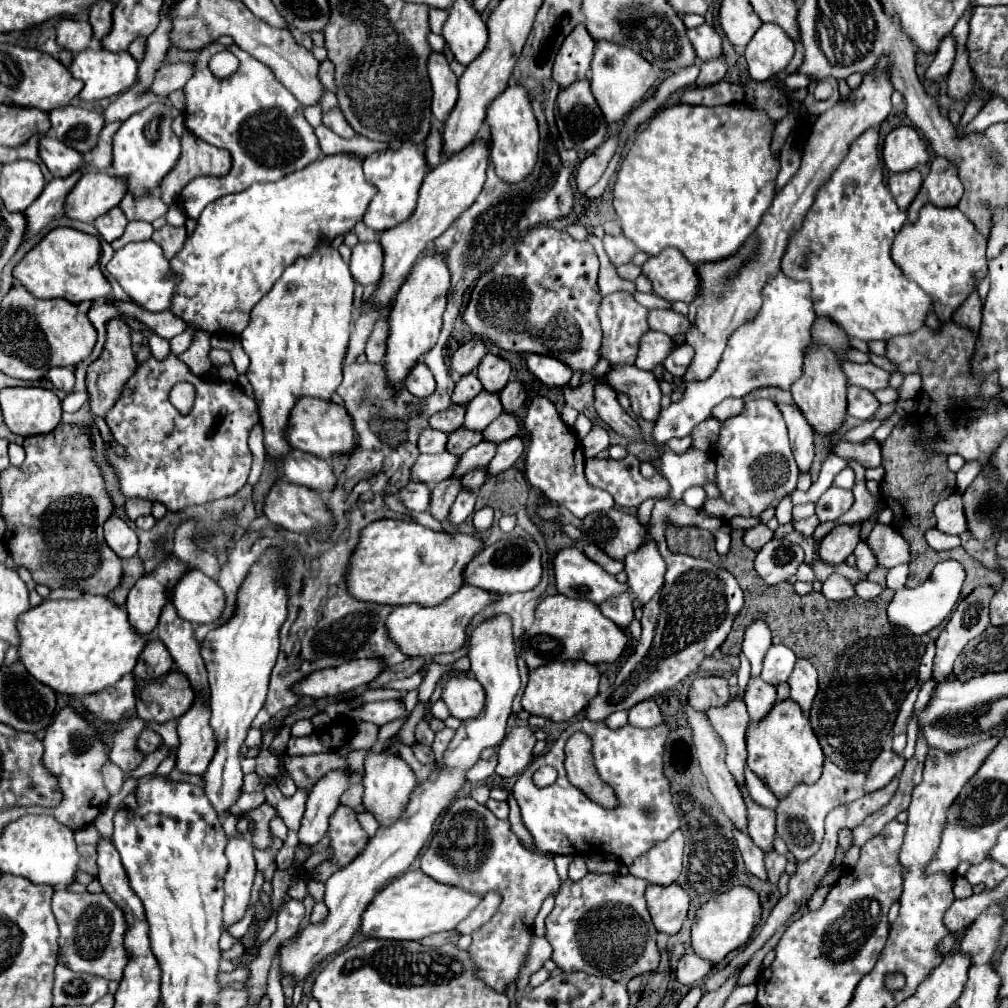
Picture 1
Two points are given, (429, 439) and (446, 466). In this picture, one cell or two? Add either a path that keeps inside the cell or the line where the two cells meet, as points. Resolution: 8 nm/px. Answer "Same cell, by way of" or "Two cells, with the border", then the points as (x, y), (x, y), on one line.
Two cells, with the border (421, 453), (434, 455), (441, 454), (442, 452), (447, 451)

